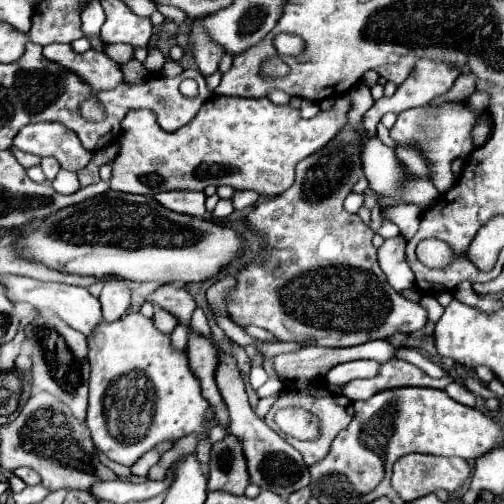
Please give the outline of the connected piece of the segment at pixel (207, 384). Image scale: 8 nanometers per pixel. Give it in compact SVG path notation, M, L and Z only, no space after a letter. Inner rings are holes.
M190 330L186 354L188 354L190 370L200 380L202 396L210 402L214 416L220 420L220 424L228 426L228 410L226 410L224 400L222 400L222 396L216 388L216 382L214 382L214 370L218 365L218 351L212 346L212 340L194 332L194 330Z

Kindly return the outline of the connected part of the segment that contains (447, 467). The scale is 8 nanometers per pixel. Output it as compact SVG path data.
M406 454L396 460L394 472L392 472L392 488L398 492L398 496L404 502L422 498L430 494L432 490L444 488L446 492L454 492L460 484L466 482L470 476L468 464L460 458L444 458L444 456L428 456L428 454Z

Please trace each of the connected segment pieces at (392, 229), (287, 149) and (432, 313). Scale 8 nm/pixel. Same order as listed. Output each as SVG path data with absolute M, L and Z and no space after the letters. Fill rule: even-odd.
M382 207L381 208L381 216L382 220L382 226L377 230L377 233L382 236L385 239L392 238L400 234L400 230L397 225L392 224L390 220L386 217L385 212L387 211L388 207Z
M212 96L204 102L198 116L180 128L178 132L164 132L156 122L152 110L130 110L122 120L120 132L120 152L112 162L110 188L118 192L154 196L164 190L204 190L206 186L230 184L238 190L256 190L260 194L276 196L282 194L294 182L294 168L306 156L324 148L346 122L346 112L350 108L350 98L340 96L330 110L320 110L314 118L302 120L298 110L286 106L276 106L268 98L232 98L232 96Z
M422 296L422 300L420 300L420 306L422 306L422 308L426 308L428 321L430 322L438 322L444 313L444 308L439 304L434 296Z

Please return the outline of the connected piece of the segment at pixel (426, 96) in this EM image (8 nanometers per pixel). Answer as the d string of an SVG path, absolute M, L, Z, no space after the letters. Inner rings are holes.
M418 60L418 64L414 64L410 76L398 86L396 94L390 96L390 98L380 98L374 102L374 106L366 112L364 116L364 128L366 132L370 134L376 134L376 124L380 122L380 118L386 114L386 112L394 112L394 114L400 114L402 110L406 108L416 108L416 106L426 106L428 102L432 102L434 98L442 96L452 84L454 80L460 76L458 68L454 68L454 64L446 64L446 62L440 62L440 60Z

